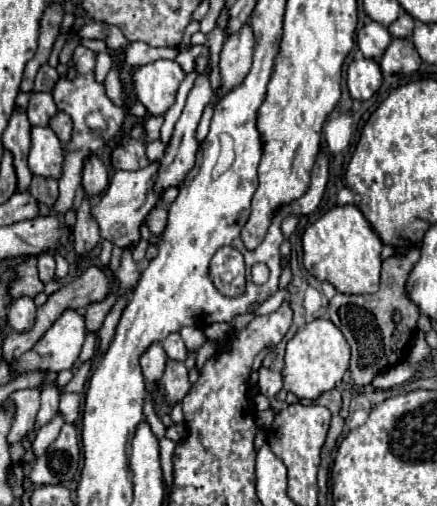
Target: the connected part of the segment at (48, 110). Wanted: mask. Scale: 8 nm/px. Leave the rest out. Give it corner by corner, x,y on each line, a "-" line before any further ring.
34,93
28,103
28,119
32,125
48,127
50,119
58,113
56,103
52,99
52,93

